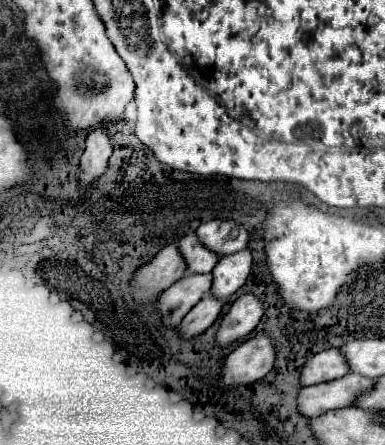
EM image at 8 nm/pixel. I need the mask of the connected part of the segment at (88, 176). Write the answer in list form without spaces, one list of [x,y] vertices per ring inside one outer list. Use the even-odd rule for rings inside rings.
[[[92,130],[86,138],[86,150],[80,158],[78,180],[82,186],[98,180],[106,172],[110,154],[112,154],[112,144],[108,134],[104,130]]]

